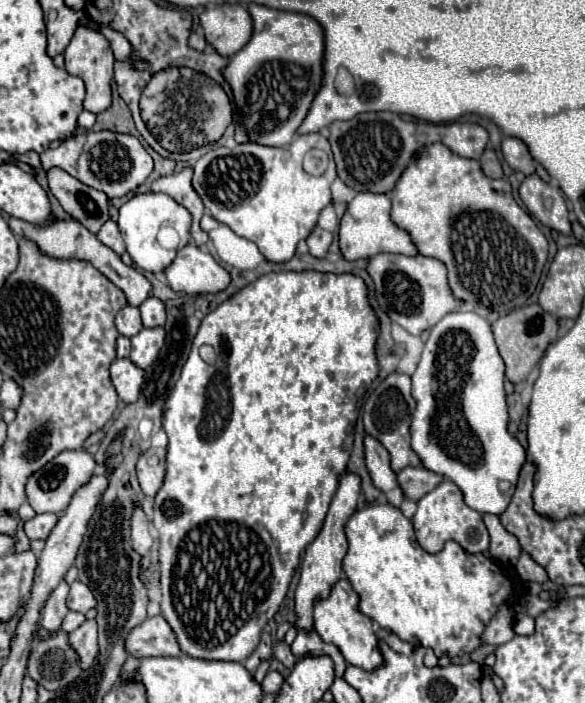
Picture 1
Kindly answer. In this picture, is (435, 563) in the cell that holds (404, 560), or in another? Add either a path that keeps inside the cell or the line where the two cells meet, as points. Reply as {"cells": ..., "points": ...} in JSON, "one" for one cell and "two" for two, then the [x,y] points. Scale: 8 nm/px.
{"cells":"one","points":[[422,571]]}

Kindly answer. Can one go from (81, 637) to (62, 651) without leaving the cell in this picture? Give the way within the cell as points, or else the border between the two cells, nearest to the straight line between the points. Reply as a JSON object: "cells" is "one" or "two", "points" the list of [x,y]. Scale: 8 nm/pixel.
{"cells":"two","points":[[68,633],[70,644],[78,651],[78,654],[80,655],[80,667],[83,669],[83,672]]}

